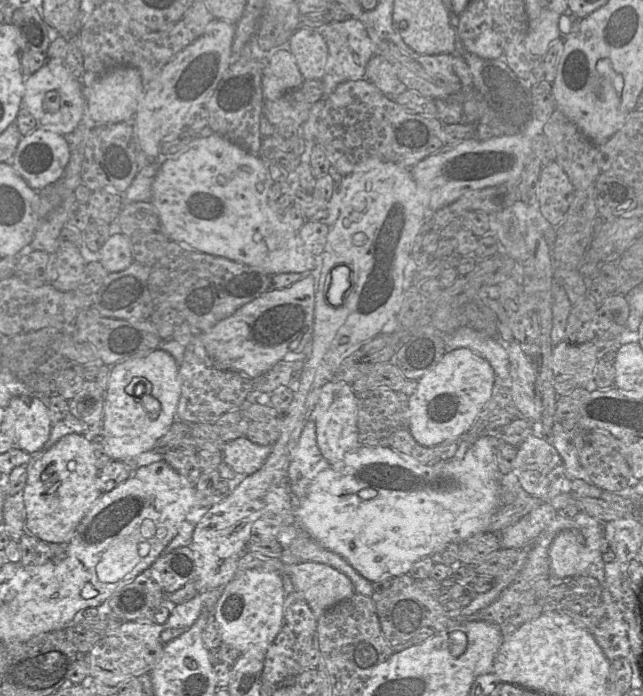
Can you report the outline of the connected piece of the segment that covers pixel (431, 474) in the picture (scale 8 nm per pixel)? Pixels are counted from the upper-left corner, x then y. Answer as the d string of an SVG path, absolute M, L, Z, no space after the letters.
M481 437L476 440L464 457L460 460L439 462L435 465L425 465L403 453L397 452L389 446L359 446L356 450L347 453L342 460L329 464L321 470L312 481L306 494L302 498L294 498L294 515L300 527L317 543L324 548L343 557L358 573L370 582L386 577L397 577L408 574L413 564L423 557L431 556L440 551L447 544L462 543L473 536L487 532L491 517L500 507L500 478L501 474L491 446L490 437Z

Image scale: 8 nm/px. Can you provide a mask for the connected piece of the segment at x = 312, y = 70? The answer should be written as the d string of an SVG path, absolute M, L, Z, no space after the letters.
M309 27L298 28L289 39L289 51L295 57L304 80L323 78L328 60L328 47L318 30Z

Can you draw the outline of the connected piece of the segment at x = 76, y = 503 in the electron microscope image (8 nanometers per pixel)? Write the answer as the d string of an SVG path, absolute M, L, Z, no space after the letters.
M79 434L66 435L49 450L34 457L26 467L27 480L23 489L26 531L48 544L68 544L78 524L101 494L97 490L99 470L95 466L91 441Z

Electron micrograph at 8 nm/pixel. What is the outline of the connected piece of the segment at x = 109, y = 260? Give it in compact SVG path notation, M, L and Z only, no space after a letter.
M113 231L98 251L99 261L108 273L127 269L134 261L128 238L119 231Z

